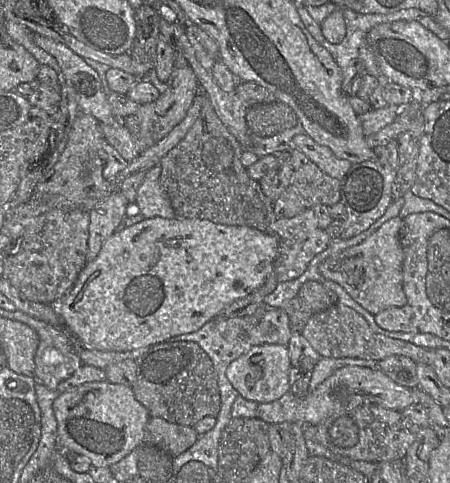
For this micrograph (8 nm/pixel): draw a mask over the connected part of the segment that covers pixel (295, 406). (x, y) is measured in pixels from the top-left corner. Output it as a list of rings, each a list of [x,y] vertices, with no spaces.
[[[345,366],[336,370],[304,397],[297,397],[289,391],[277,400],[259,403],[256,417],[268,424],[290,422],[316,426],[336,411],[354,409],[370,403],[402,411],[415,403],[415,396],[412,389],[397,384],[379,367]]]

